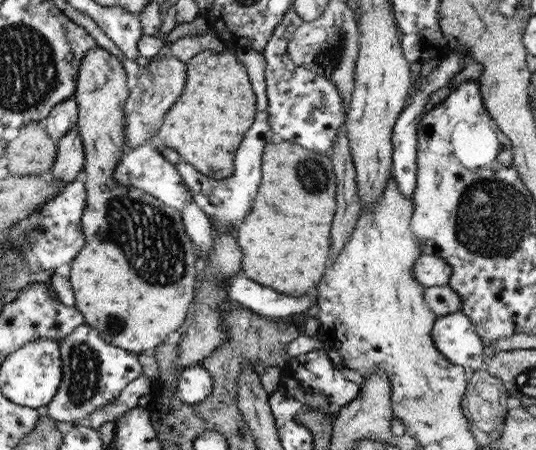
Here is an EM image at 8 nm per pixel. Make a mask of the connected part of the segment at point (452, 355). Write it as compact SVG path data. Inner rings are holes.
M462 311L437 317L433 340L448 360L468 370L484 370L484 345L470 318Z

